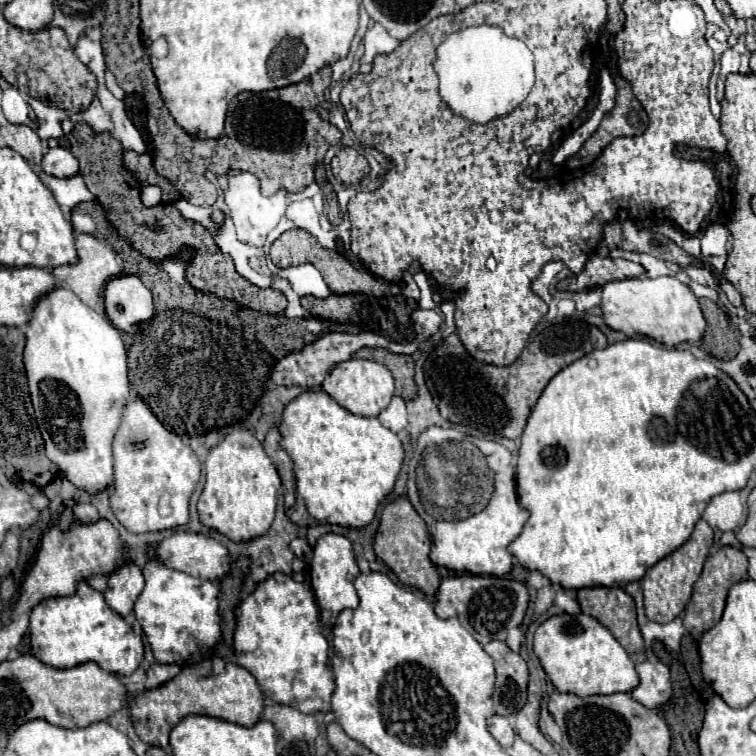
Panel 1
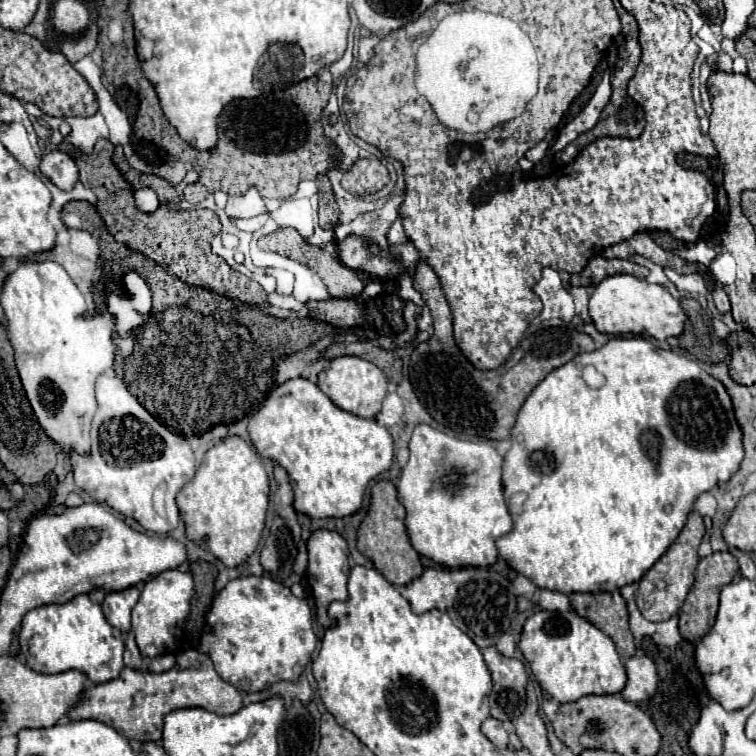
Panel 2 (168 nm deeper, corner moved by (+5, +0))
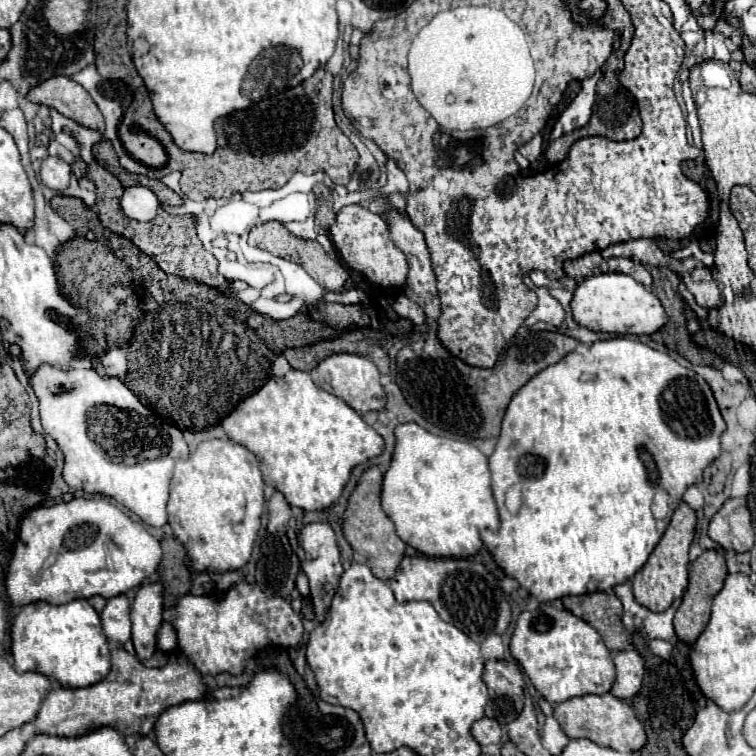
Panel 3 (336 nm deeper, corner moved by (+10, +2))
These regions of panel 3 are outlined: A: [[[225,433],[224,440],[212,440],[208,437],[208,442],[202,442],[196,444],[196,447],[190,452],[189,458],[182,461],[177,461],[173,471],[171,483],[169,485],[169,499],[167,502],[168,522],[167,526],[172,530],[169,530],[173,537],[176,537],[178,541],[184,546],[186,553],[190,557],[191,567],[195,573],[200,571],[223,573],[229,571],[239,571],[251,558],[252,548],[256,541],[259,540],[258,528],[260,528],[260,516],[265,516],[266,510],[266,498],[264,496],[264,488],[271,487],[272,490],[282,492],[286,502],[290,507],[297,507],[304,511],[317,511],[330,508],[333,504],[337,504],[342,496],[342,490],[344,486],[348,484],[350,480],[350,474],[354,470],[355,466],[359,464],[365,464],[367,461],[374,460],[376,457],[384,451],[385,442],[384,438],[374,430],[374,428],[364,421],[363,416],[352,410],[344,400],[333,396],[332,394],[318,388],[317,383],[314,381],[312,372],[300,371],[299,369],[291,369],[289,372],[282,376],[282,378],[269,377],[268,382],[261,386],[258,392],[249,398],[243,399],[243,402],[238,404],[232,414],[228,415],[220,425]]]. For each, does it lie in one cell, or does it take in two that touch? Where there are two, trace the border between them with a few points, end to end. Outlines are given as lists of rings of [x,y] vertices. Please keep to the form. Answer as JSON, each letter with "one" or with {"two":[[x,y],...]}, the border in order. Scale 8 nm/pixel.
{"A":{"two":[[226,436],[243,445],[256,458],[266,486]]}}

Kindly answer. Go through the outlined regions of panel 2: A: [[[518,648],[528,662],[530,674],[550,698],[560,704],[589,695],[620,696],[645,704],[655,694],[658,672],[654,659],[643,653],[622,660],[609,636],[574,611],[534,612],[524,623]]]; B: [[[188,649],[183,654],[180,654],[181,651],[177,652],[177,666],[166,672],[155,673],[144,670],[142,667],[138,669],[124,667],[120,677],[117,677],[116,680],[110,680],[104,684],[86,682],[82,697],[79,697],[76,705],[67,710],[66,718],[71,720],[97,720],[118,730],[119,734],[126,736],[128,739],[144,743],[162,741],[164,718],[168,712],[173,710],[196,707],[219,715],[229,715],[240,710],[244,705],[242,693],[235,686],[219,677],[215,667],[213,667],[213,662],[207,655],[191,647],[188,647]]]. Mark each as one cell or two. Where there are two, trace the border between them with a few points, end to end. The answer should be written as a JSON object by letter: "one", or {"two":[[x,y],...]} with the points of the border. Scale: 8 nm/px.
{"A":{"two":[[624,660],[623,666],[626,673],[626,681],[620,693]]},"B":"one"}

